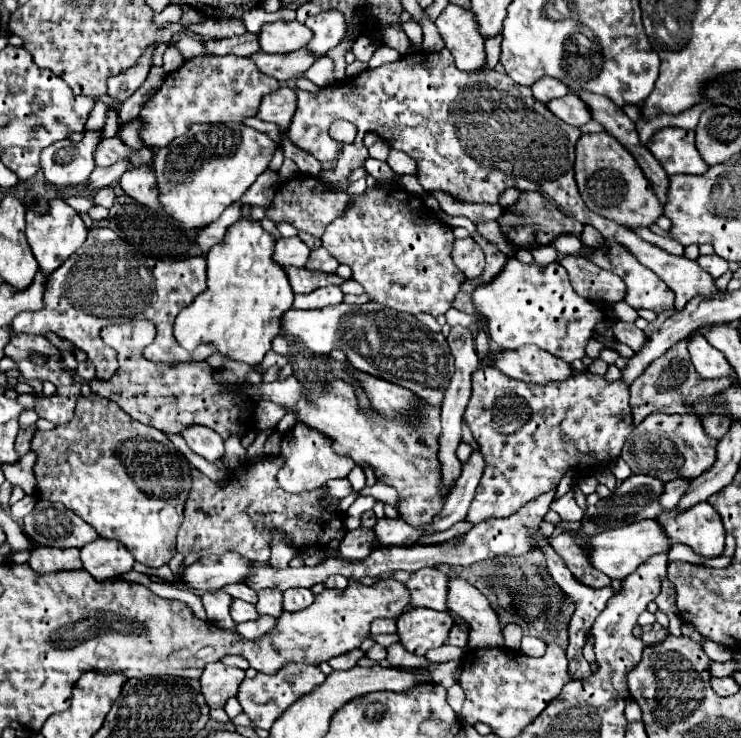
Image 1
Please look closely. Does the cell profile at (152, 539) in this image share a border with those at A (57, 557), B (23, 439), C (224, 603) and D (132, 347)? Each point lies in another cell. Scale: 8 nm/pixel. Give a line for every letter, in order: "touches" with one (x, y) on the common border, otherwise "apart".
A: apart
B: touches (30, 440)
C: apart
D: touches (129, 415)

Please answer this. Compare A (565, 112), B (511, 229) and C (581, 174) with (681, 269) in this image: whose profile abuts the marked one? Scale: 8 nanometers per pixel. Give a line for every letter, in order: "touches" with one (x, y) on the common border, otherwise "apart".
A: touches (559, 118)
B: touches (557, 206)
C: touches (582, 197)

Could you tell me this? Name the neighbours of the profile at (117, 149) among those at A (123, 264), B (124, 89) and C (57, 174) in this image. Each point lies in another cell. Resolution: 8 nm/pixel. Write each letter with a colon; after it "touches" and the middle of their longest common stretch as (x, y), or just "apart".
A: apart
B: apart
C: touches (93, 153)

